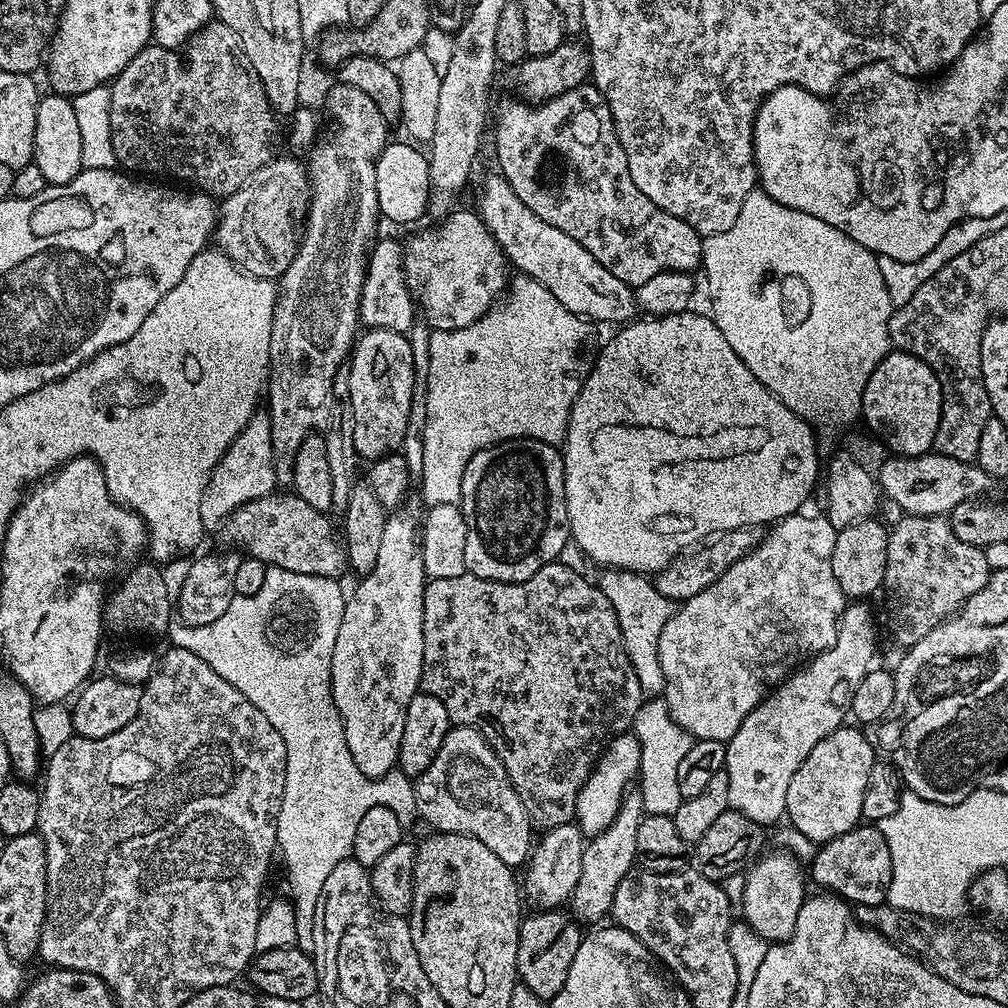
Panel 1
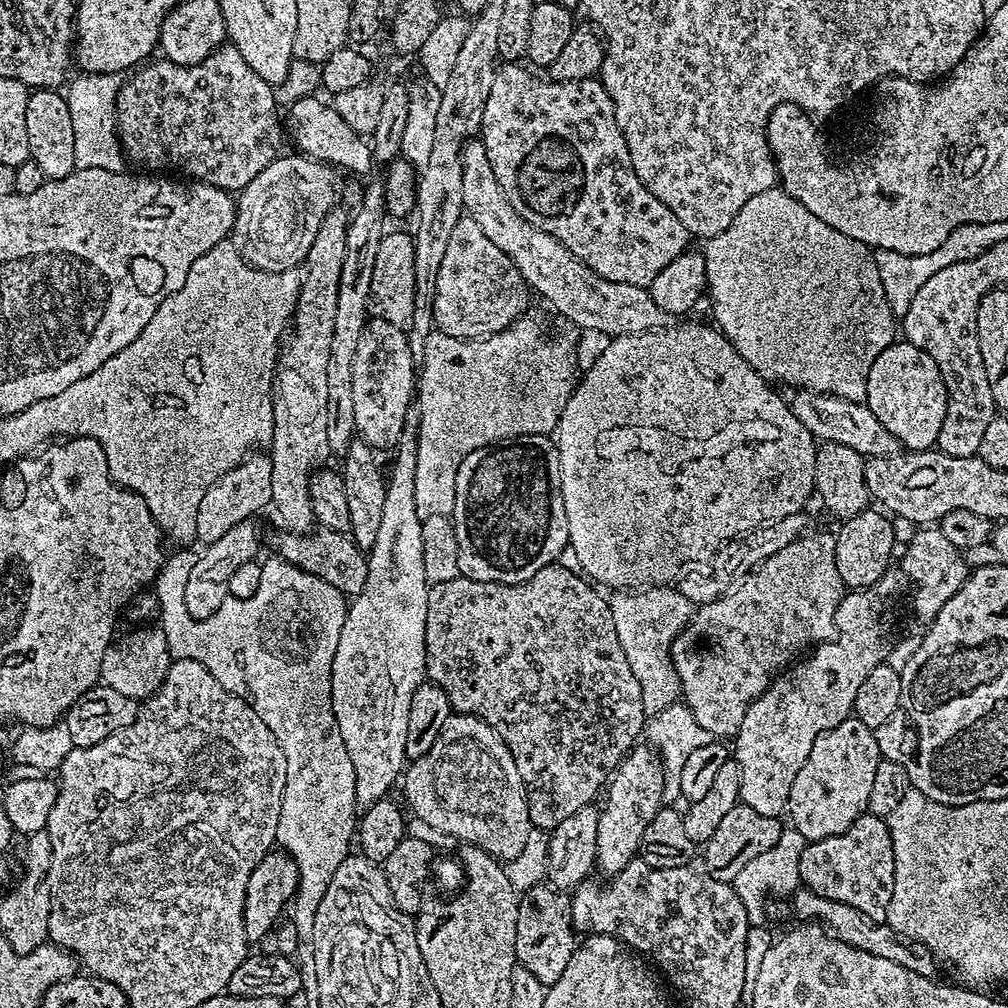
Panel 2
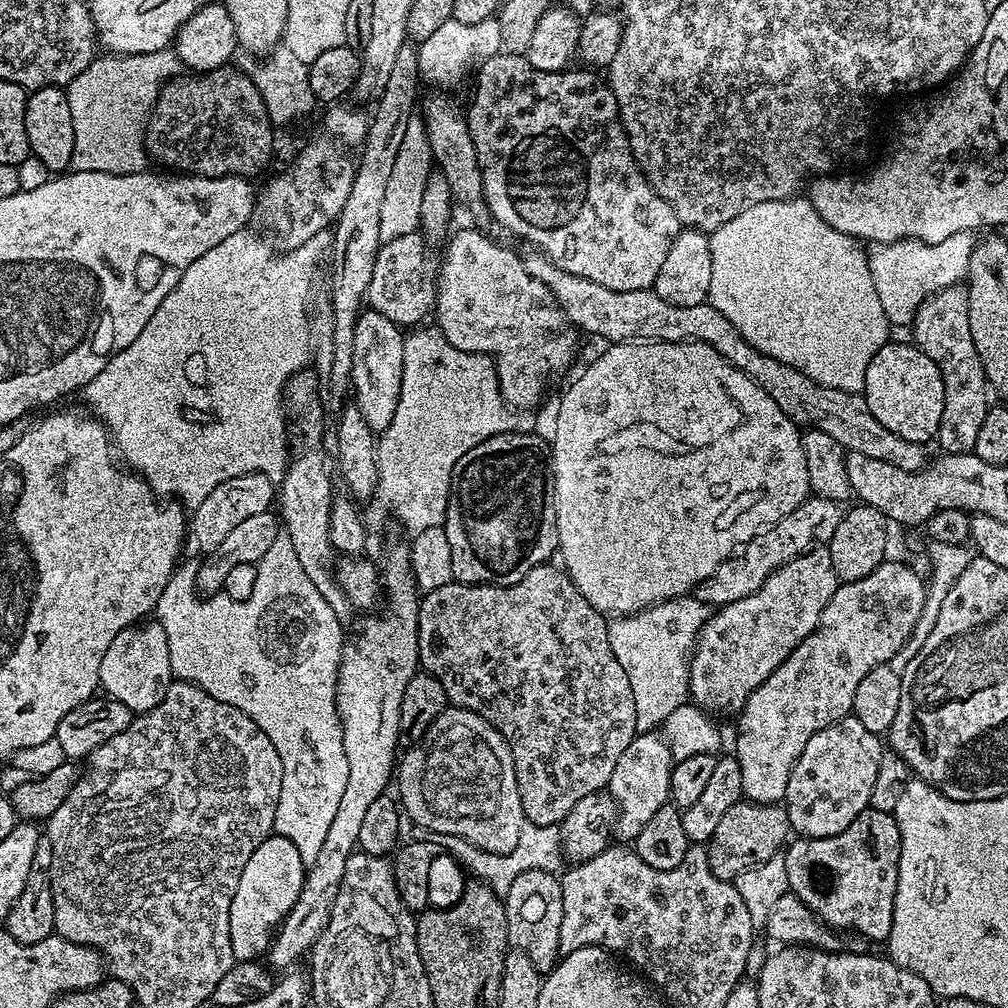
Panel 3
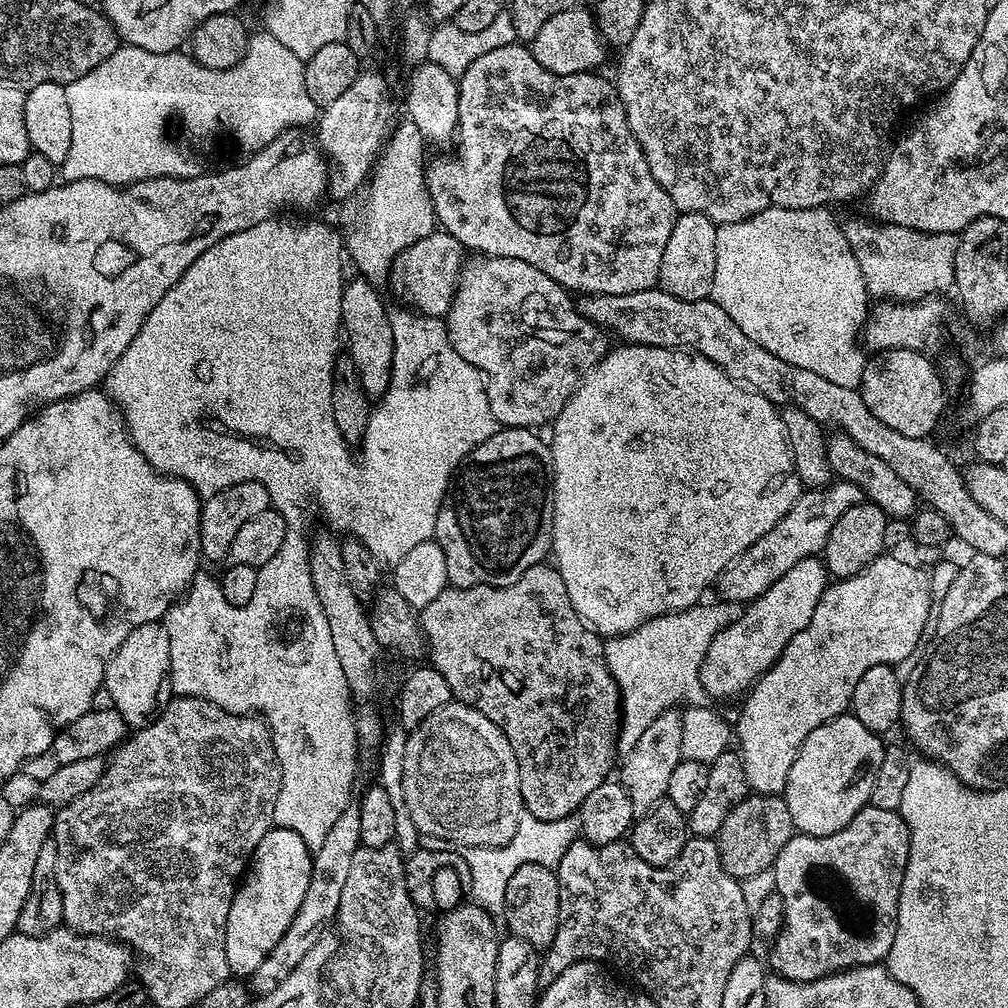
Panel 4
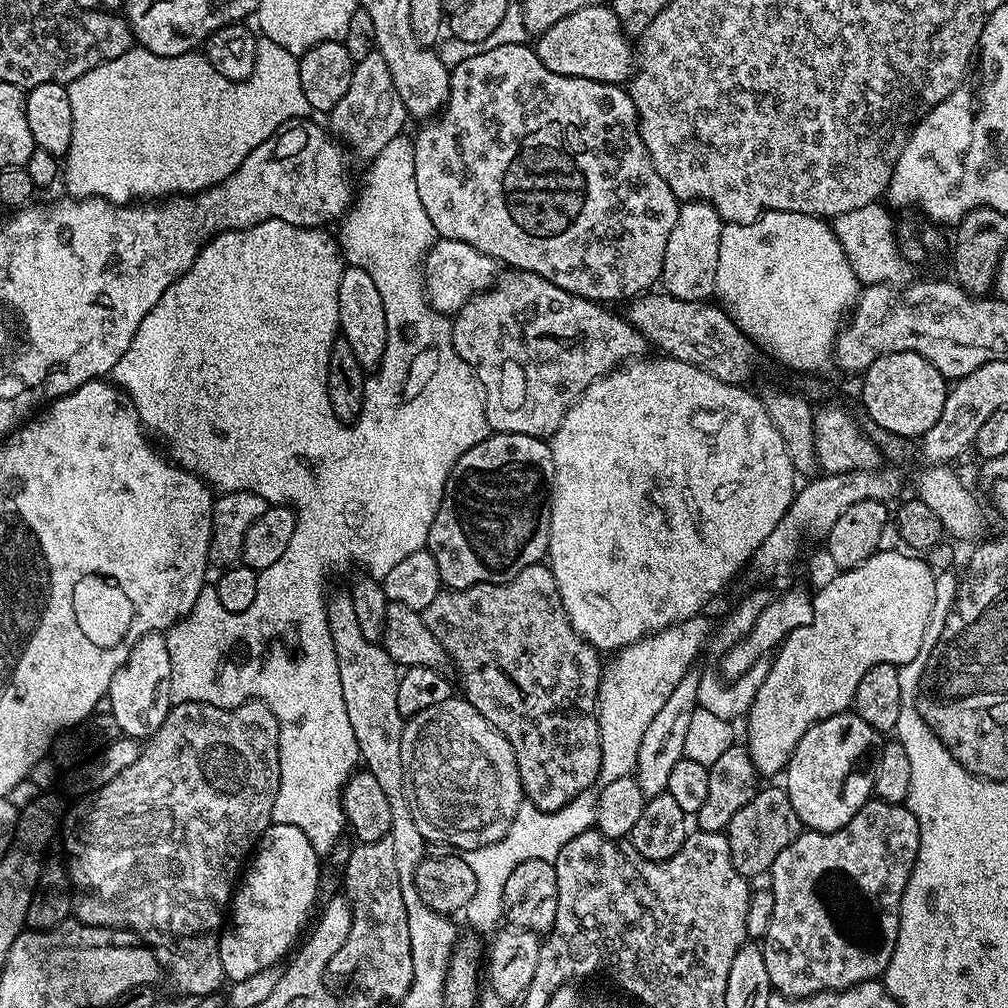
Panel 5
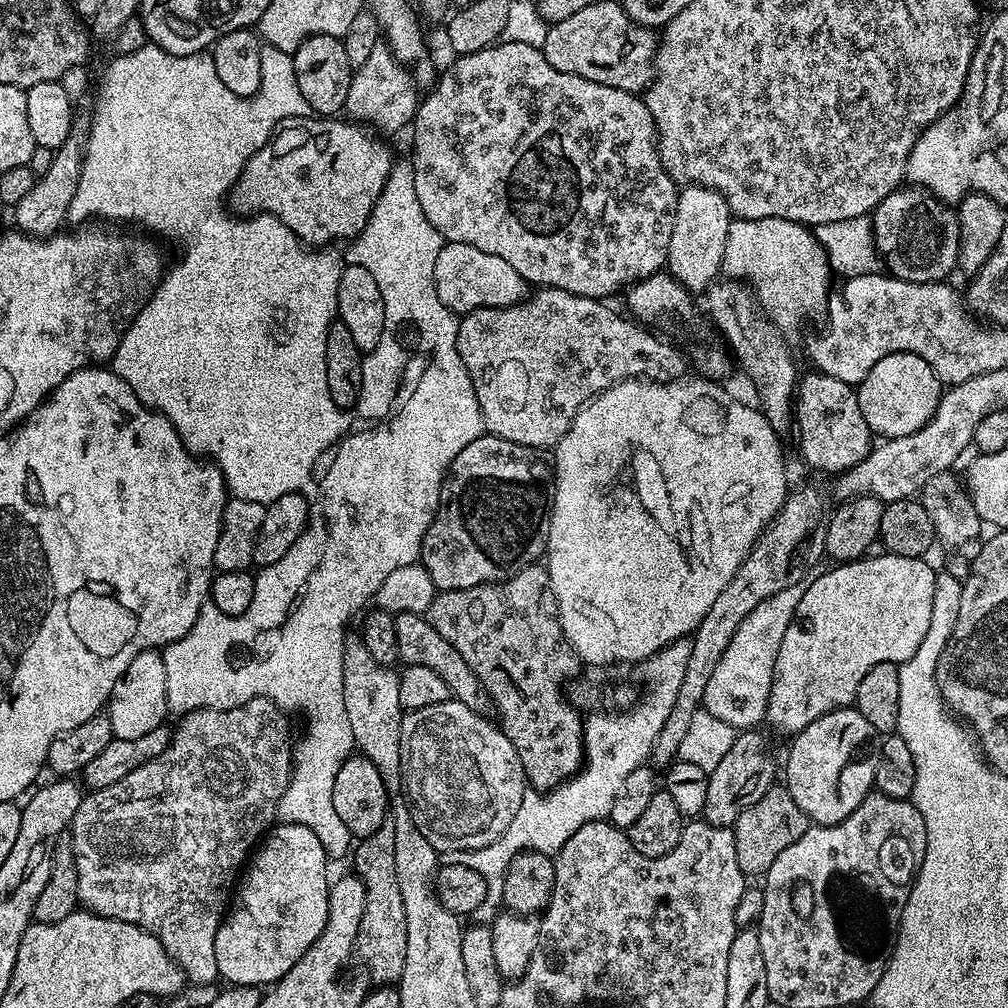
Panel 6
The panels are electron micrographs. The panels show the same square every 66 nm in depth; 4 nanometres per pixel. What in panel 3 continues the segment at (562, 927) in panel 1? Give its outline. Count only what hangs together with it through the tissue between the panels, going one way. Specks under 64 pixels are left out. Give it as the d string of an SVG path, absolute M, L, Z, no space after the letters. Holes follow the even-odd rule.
M526 870L514 878L514 882L503 893L508 927L508 943L515 951L526 954L536 969L547 974L561 959L560 935L562 934L562 886L557 873L546 870Z

